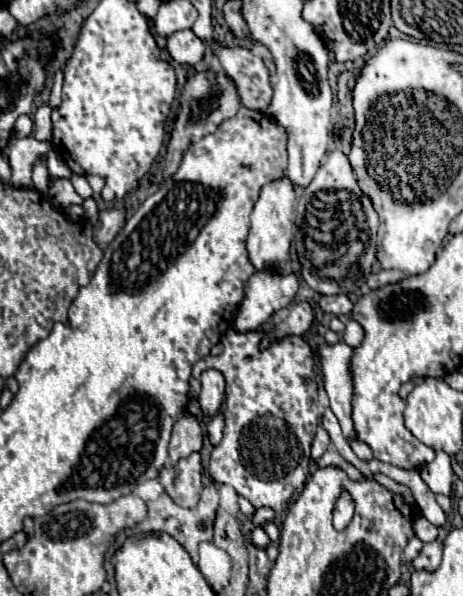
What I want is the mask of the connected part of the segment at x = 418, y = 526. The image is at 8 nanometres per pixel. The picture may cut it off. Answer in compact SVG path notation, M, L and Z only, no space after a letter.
M418 514L414 520L414 532L422 542L432 542L438 538L438 528L432 526L422 514Z

